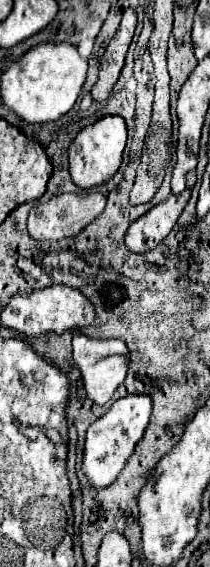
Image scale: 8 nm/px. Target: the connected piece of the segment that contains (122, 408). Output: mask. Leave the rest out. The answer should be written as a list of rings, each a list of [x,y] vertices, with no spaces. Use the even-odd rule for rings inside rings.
[[[130,394],[130,396],[116,400],[102,418],[90,424],[86,432],[86,442],[84,442],[82,472],[94,490],[102,490],[116,480],[126,460],[132,456],[134,446],[142,438],[150,420],[150,412],[152,412],[152,400],[148,396]]]

